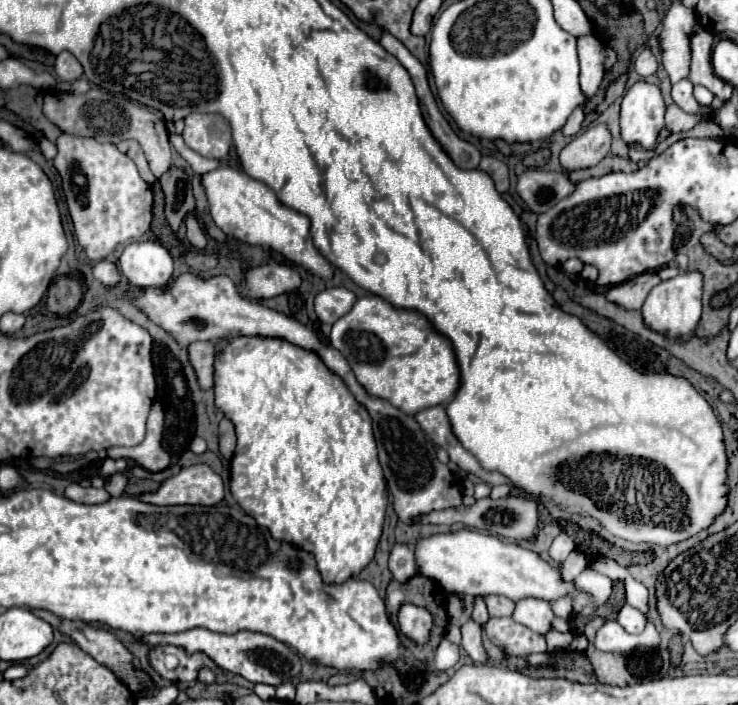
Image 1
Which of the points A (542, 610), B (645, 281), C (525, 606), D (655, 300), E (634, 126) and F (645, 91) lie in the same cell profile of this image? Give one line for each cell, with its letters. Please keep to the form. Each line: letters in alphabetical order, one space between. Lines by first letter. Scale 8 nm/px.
A C
B
D
E F

